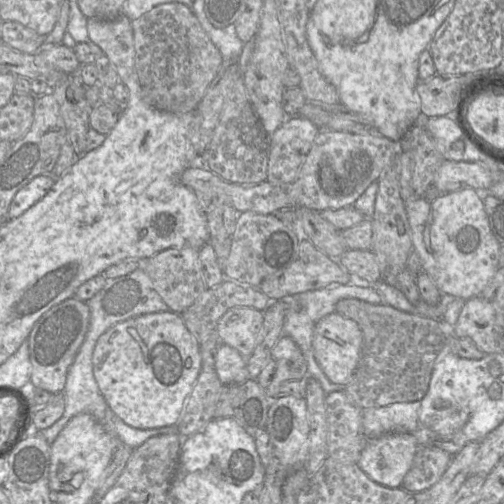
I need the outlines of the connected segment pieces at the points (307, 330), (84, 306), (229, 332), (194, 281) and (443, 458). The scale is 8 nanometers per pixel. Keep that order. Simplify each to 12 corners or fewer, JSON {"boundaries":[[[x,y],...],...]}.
{"boundaries":[[[333,284],[280,299],[283,335],[298,345],[309,378],[326,394],[342,389],[317,363],[314,328],[342,299],[380,304],[376,290]],[[74,297],[28,336],[30,388],[64,390],[90,309]],[[233,307],[218,321],[222,343],[249,357],[263,312]],[[169,248],[142,260],[171,311],[207,289],[199,249]],[[418,446],[401,488],[427,490],[453,457]]]}

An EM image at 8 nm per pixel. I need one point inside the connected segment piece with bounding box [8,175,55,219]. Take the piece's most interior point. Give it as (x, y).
(37, 188)

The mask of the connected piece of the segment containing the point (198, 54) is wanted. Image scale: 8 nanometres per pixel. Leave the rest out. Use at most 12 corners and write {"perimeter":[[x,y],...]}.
{"perimeter":[[195,14],[132,20],[143,101],[194,111],[224,61]]}

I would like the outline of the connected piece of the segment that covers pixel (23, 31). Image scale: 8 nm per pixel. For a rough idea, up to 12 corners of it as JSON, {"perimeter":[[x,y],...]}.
{"perimeter":[[19,22],[1,26],[2,42],[23,53],[40,51],[45,37]]}

